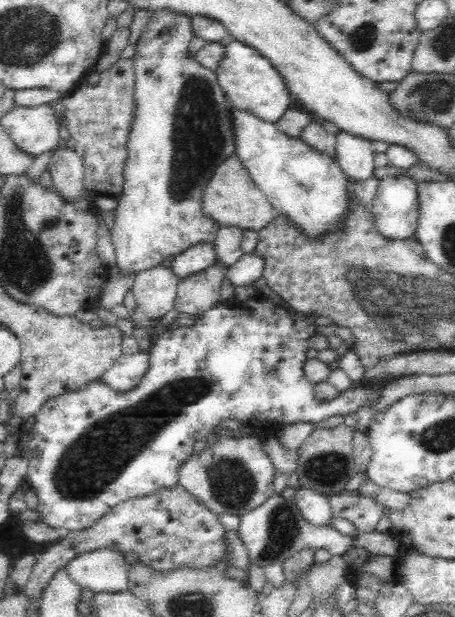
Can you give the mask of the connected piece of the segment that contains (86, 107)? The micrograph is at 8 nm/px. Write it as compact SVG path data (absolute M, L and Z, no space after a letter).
M134 56L120 58L99 75L97 84L80 84L61 100L63 121L71 139L76 143L75 153L84 165L84 187L94 194L117 197L124 189L124 167L128 160L128 137L134 121Z

